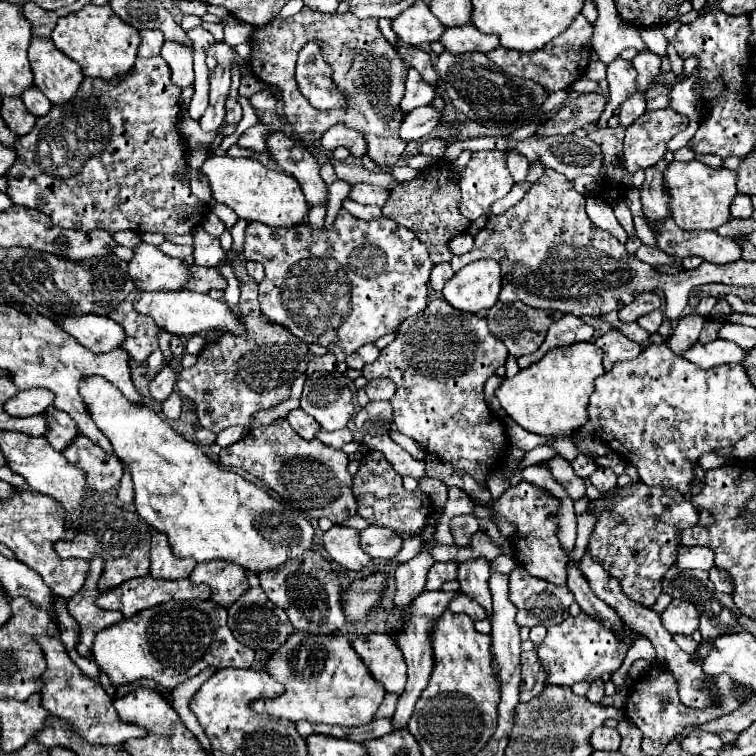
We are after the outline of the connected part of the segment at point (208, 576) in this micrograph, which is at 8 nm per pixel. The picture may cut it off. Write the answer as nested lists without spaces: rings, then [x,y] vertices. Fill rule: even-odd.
[[[198,563],[188,581],[210,585],[212,601],[222,607],[230,607],[250,587],[244,569],[236,567],[236,563]]]

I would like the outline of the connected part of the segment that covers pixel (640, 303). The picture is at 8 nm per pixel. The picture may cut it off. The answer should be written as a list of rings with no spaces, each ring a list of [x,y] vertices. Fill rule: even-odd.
[[[644,291],[644,295],[636,295],[636,301],[632,301],[628,307],[624,307],[618,315],[620,315],[620,321],[632,323],[642,315],[646,315],[654,309],[660,309],[660,305],[662,305],[662,299],[656,291]]]

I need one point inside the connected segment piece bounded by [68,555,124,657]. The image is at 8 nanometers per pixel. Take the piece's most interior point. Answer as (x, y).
(91, 619)

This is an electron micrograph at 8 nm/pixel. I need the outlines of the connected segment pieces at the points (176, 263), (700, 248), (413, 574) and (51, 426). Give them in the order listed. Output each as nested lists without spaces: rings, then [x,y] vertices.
[[[140,243],[128,261],[128,275],[140,291],[178,291],[190,279],[184,261],[166,257],[158,247]]]
[[[670,217],[664,223],[650,225],[658,249],[680,259],[698,255],[710,263],[732,263],[740,259],[742,249],[716,231],[684,231]]]
[[[420,551],[420,555],[416,555],[414,559],[410,559],[408,563],[402,563],[398,565],[396,573],[394,573],[394,579],[396,579],[396,597],[394,597],[394,603],[398,605],[392,613],[388,613],[388,619],[386,619],[386,625],[388,625],[388,635],[392,637],[394,635],[394,629],[406,607],[410,605],[410,601],[424,591],[424,583],[426,583],[426,575],[428,575],[428,569],[434,565],[434,559],[428,551]]]
[[[48,407],[44,411],[44,415],[48,415],[48,431],[44,433],[46,441],[56,451],[62,451],[74,439],[74,435],[78,433],[76,425],[72,423],[72,419],[68,415],[64,415],[62,411],[58,411],[54,407]]]

